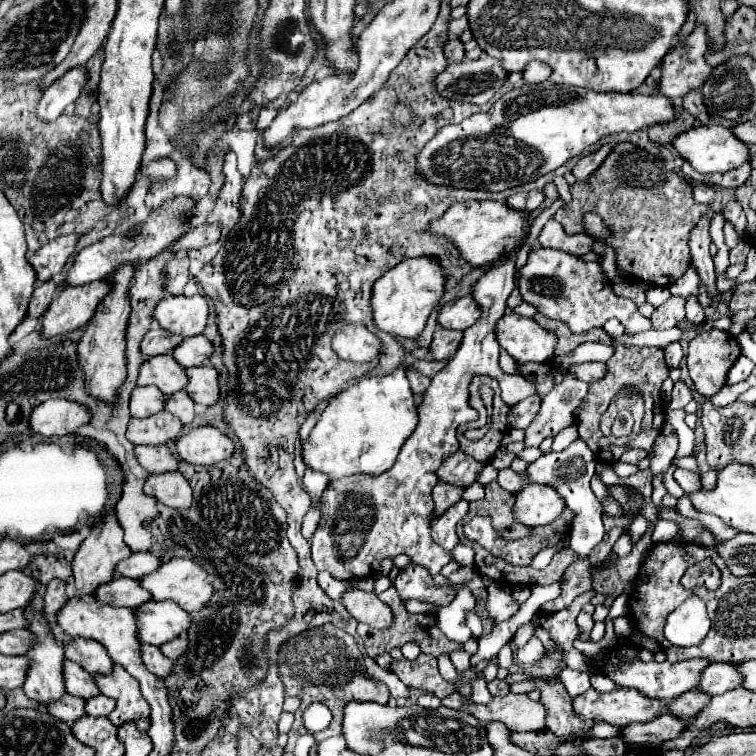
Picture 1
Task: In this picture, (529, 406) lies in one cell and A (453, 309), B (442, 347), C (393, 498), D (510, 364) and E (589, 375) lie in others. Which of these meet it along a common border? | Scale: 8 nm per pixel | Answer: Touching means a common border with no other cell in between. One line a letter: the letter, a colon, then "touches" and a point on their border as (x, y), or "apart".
A: apart
B: apart
C: touches (522, 399)
D: apart
E: apart

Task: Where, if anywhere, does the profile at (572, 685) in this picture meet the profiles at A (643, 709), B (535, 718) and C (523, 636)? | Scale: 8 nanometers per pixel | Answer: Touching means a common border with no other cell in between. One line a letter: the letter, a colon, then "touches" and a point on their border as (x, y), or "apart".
A: touches (581, 693)
B: apart
C: apart

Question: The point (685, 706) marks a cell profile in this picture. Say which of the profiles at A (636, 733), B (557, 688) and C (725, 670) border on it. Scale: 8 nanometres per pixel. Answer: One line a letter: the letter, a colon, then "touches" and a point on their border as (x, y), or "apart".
A: touches (676, 717)
B: apart
C: touches (703, 692)

